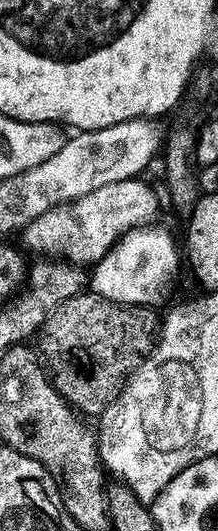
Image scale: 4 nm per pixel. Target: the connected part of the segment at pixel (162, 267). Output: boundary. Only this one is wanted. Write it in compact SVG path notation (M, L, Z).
M150 227L145 229L134 229L133 232L127 233L125 237L119 241L118 245L112 250L104 260L98 262L96 268L93 270L92 273L92 289L93 292L97 293L98 296L103 297L104 299L108 299L112 303L120 303L121 305L144 305L147 307L159 307L158 305L162 305L165 303L166 300L170 297L170 292L174 289L174 284L178 281L178 253L180 257L180 249L174 246L174 241L172 238L169 237L168 234L165 233L164 230L158 229L159 227Z

